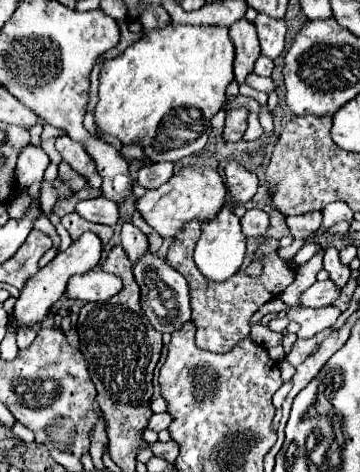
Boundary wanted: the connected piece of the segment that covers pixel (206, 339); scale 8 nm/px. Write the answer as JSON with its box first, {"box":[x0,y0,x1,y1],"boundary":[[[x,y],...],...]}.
{"box":[165,222,295,352],"boundary":[[[187,222],[181,230],[181,234],[177,234],[177,238],[173,240],[169,252],[165,254],[165,262],[175,268],[177,272],[181,272],[191,288],[191,320],[197,326],[197,334],[195,334],[195,342],[199,348],[209,350],[209,352],[229,352],[233,348],[233,340],[241,342],[243,338],[247,338],[249,334],[249,318],[253,312],[257,312],[265,302],[277,298],[293,280],[295,280],[295,270],[291,270],[285,260],[279,258],[279,244],[275,244],[273,238],[265,238],[259,242],[257,252],[253,256],[253,260],[261,260],[263,270],[257,278],[249,276],[245,272],[245,268],[241,268],[237,274],[233,274],[233,278],[225,280],[225,282],[209,282],[195,266],[193,262],[193,248],[199,236],[199,222]]]}

